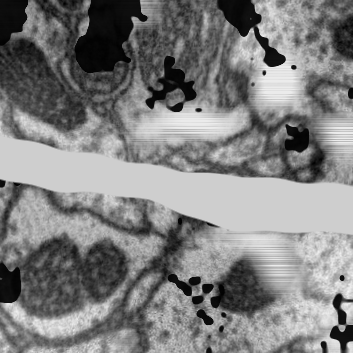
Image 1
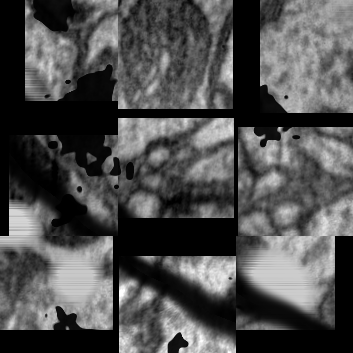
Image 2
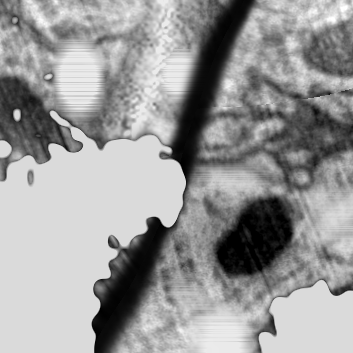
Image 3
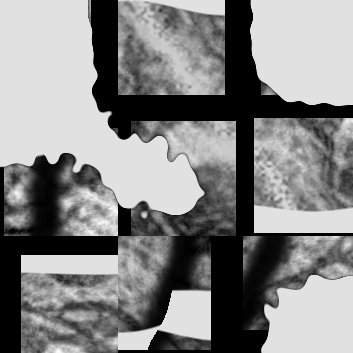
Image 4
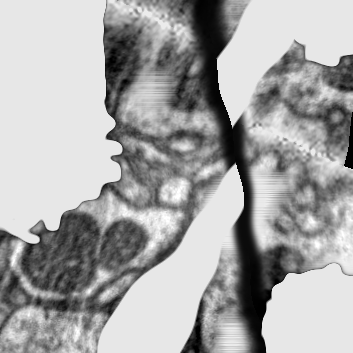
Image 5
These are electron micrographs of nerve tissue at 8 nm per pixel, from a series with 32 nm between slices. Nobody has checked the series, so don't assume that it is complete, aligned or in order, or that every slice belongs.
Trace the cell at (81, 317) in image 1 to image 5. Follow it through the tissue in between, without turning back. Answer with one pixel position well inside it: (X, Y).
(77, 248)

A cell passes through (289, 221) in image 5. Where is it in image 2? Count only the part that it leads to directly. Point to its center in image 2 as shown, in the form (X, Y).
(251, 223)

